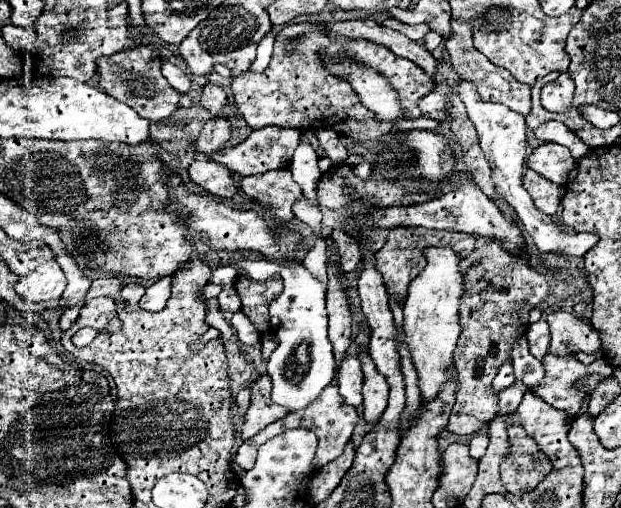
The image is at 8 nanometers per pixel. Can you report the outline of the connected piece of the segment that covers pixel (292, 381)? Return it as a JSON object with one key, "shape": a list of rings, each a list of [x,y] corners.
{"shape":[[[302,263],[298,265],[288,265],[286,269],[280,269],[280,277],[284,281],[284,291],[274,297],[268,305],[270,313],[270,327],[274,337],[278,339],[278,347],[268,359],[268,375],[272,379],[272,401],[278,405],[284,405],[290,411],[300,411],[308,407],[316,397],[322,393],[324,387],[332,383],[332,345],[328,341],[328,317],[326,317],[326,287],[318,283],[304,267]]]}

